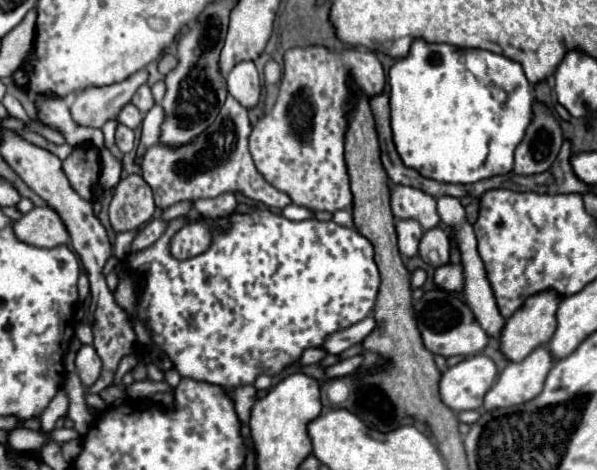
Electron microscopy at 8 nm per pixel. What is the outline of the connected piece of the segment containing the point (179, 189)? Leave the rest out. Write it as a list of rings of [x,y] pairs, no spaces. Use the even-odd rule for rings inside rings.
[[[227,95],[215,123],[209,125],[203,135],[197,135],[183,147],[167,147],[163,143],[153,145],[143,157],[141,177],[145,177],[145,183],[153,191],[155,207],[165,211],[185,199],[213,199],[223,193],[241,193],[243,197],[255,203],[263,203],[271,209],[283,209],[289,205],[291,199],[269,185],[263,175],[259,175],[249,153],[249,135],[251,123],[247,109],[239,101],[233,101],[231,95]]]

